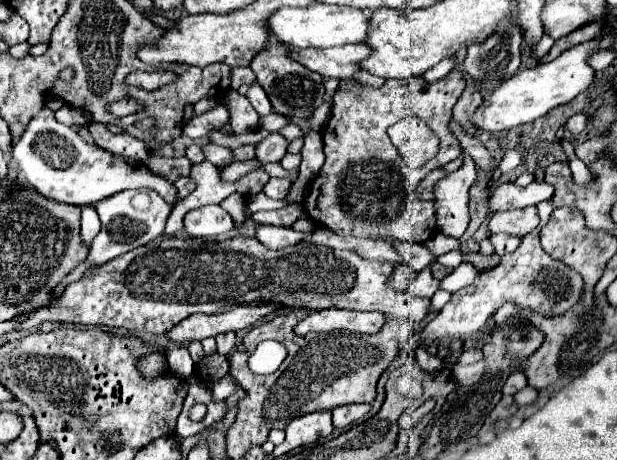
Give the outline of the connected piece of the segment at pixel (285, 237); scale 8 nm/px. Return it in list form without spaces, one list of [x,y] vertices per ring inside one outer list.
[[[264,224],[256,230],[256,238],[268,246],[268,248],[274,248],[274,250],[280,250],[284,246],[292,246],[294,242],[300,242],[304,236],[304,232],[294,232],[292,228],[278,228],[270,224]]]

